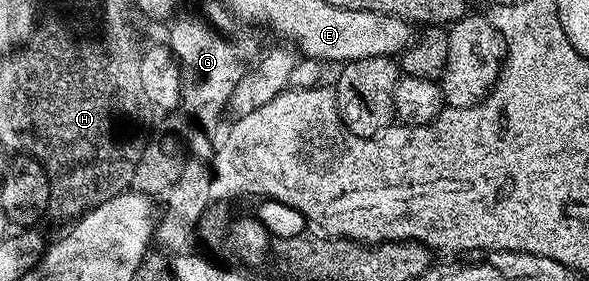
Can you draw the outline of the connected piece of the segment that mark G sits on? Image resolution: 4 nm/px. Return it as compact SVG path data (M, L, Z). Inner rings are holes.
M186 16L178 20L170 28L169 51L175 60L178 61L180 69L180 92L183 92L182 104L194 115L195 122L201 130L194 131L187 135L187 157L183 173L174 183L174 186L163 195L162 202L165 202L164 214L160 216L159 222L155 225L155 243L160 244L165 253L169 255L189 255L196 242L201 227L203 216L209 211L212 204L211 178L213 176L213 160L216 146L207 132L214 131L222 120L223 114L227 111L232 92L236 89L234 83L234 68L230 68L230 48L226 48L227 37L216 34L215 29L198 16Z

